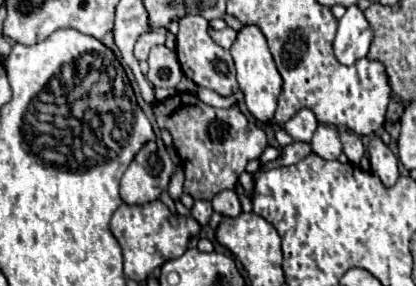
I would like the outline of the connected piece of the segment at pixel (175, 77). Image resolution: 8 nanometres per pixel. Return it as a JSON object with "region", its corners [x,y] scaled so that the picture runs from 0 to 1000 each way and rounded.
{"region":[[[399,161],[365,168],[356,196],[356,231],[356,280],[385,308],[423,308],[442,266],[423,182]]]}

